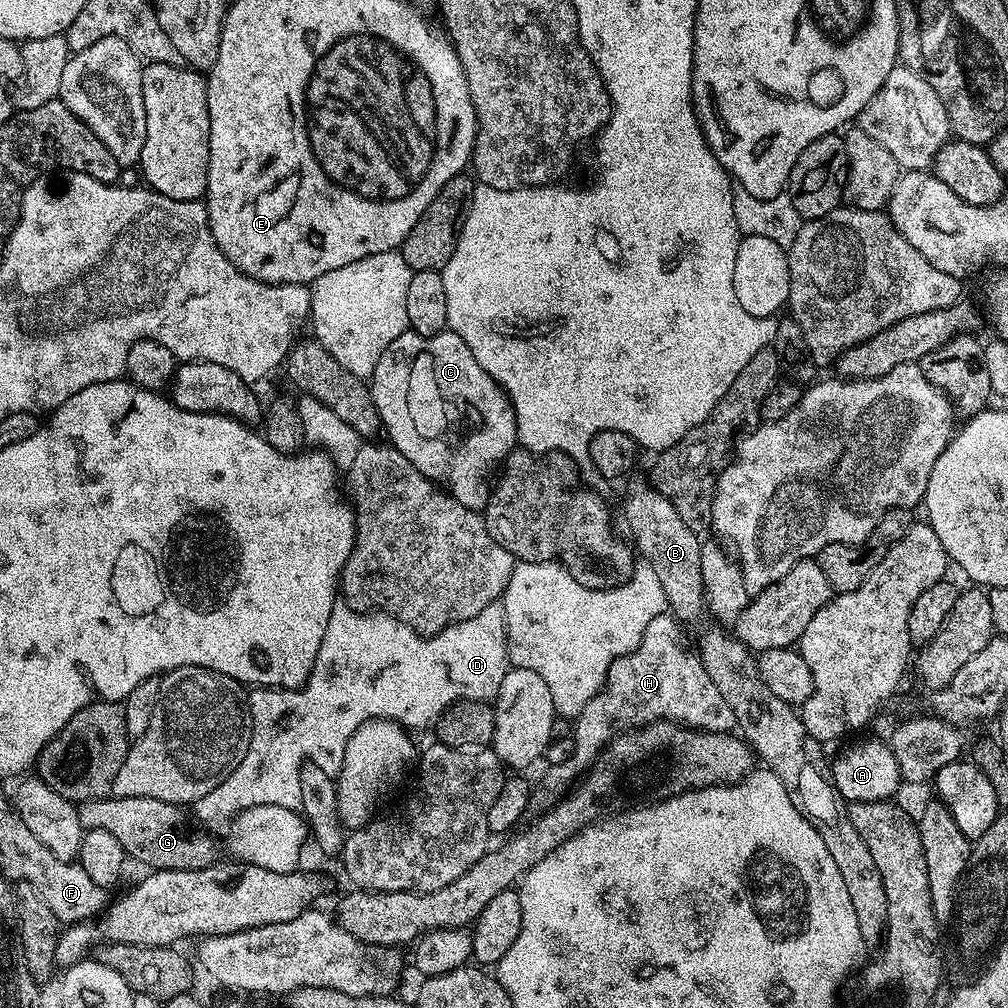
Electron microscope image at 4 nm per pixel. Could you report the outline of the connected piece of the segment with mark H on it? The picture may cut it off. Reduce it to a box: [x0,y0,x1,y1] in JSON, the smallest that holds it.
[528,612,736,814]

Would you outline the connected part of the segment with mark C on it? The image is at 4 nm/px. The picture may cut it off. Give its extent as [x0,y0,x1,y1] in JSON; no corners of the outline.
[370,330,517,512]

